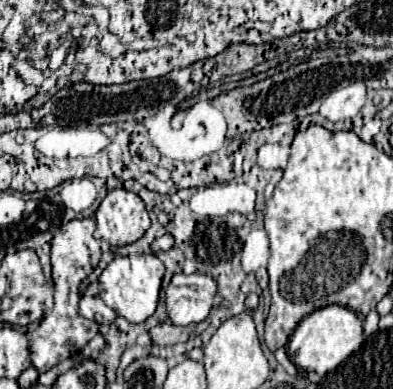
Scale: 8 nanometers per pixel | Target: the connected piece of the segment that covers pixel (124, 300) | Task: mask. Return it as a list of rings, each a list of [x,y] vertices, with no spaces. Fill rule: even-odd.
[[[133,255],[133,257],[115,257],[99,275],[99,297],[109,305],[117,315],[125,317],[131,323],[145,323],[157,307],[161,279],[165,265],[155,255]]]

